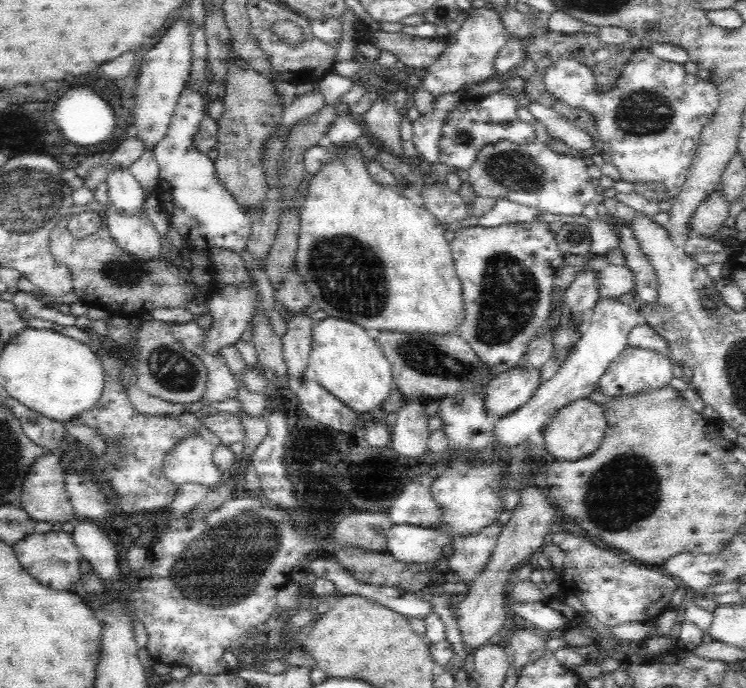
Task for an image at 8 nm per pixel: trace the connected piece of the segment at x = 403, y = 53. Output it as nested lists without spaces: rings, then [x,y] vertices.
[[[377,30],[368,36],[368,41],[379,50],[390,50],[399,62],[412,68],[428,68],[443,55],[447,49],[446,42],[425,38],[414,38],[402,33],[389,33]]]

